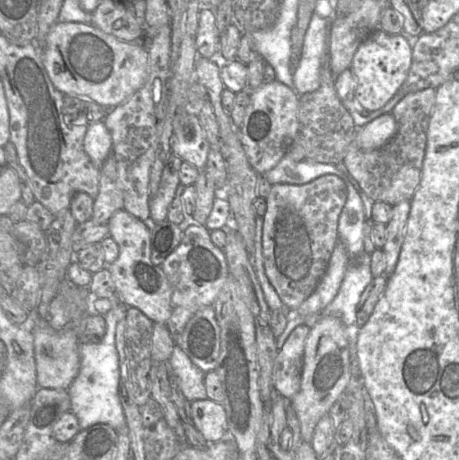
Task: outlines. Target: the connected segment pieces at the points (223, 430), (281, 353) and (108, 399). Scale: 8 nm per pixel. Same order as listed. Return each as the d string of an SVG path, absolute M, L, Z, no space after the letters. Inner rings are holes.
M209 398L190 403L190 413L195 428L208 442L233 442L228 431L223 406Z
M304 324L297 326L278 350L274 361L274 390L288 399L292 399L300 390L305 342L310 329Z
M115 302L115 305L103 316L106 321L106 333L99 343L80 342L79 373L68 388L71 401L70 411L77 417L81 430L96 424L107 424L117 431L127 429L119 399L120 369L115 345L116 325L121 318L120 303Z

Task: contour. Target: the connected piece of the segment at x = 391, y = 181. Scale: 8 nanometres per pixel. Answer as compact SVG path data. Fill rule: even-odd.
M435 88L406 95L391 111L397 122L397 132L387 144L373 150L362 150L354 142L348 147L343 163L370 200L392 206L411 201L421 180L427 132L435 102Z

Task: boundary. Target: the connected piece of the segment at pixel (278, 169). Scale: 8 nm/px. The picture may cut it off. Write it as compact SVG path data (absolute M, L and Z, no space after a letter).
M285 155L274 168L261 174L261 176L267 179L271 185L279 183L302 185L326 174L332 174L342 179L339 171L335 167L331 167L331 165L334 164L317 163L308 160L296 162Z

